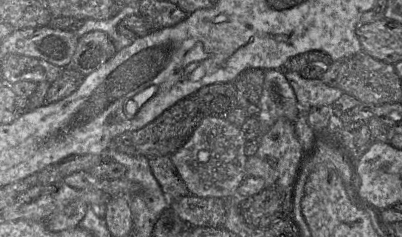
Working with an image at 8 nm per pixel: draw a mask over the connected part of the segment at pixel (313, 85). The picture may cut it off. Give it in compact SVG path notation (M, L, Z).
M286 71L285 77L297 98L302 111L321 105L332 105L344 93L338 87L331 87L321 79L306 79L299 72Z

